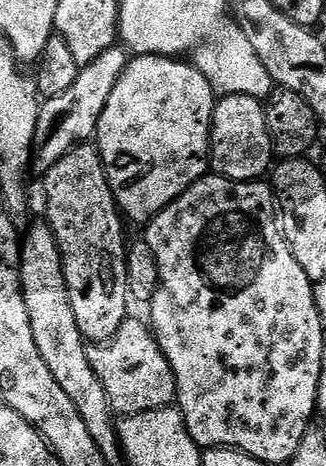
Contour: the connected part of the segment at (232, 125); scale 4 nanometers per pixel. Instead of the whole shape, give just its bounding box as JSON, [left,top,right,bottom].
[209,94,275,180]

